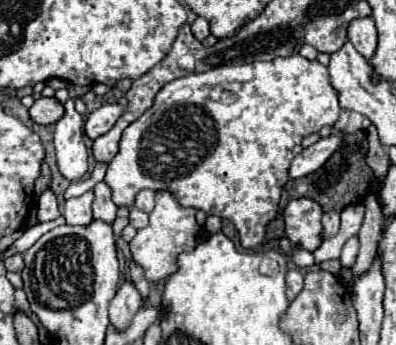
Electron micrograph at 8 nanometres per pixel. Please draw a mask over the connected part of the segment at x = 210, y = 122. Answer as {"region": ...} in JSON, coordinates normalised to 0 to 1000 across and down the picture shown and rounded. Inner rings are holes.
{"region":[[[753,154],[732,159],[732,165],[697,165],[692,177],[641,177],[641,183],[596,183],[596,188],[566,188],[566,194],[545,194],[535,206],[515,206],[515,212],[480,212],[470,223],[455,223],[455,229],[439,229],[429,241],[419,241],[394,287],[389,287],[389,304],[359,328],[338,357],[328,357],[313,386],[308,386],[308,403],[303,403],[303,438],[293,443],[293,455],[278,467],[273,490],[268,490],[268,513],[263,513],[263,530],[283,548],[283,583],[298,594],[298,600],[323,600],[333,606],[338,600],[338,571],[348,554],[359,548],[384,548],[384,554],[429,554],[434,571],[460,594],[460,600],[485,600],[485,606],[510,606],[520,612],[525,623],[551,623],[551,629],[571,629],[581,635],[596,664],[601,664],[601,681],[606,681],[606,704],[611,716],[646,716],[662,704],[667,681],[672,681],[672,658],[687,635],[697,635],[702,623],[702,588],[707,588],[707,571],[712,571],[712,542],[722,536],[722,525],[732,519],[727,513],[727,490],[732,490],[732,472],[737,472],[737,426],[747,414],[758,414],[773,391],[793,386],[793,380],[808,380],[818,362],[843,362],[848,345],[854,345],[854,328],[859,328],[859,304],[854,304],[854,275],[843,270],[843,252],[833,246],[833,229],[828,229],[828,200],[818,188],[808,188],[803,177],[773,177],[768,165],[758,165]],[[460,252],[475,252],[480,258],[480,281],[475,287],[449,287],[444,281],[444,258],[460,258]]]}

